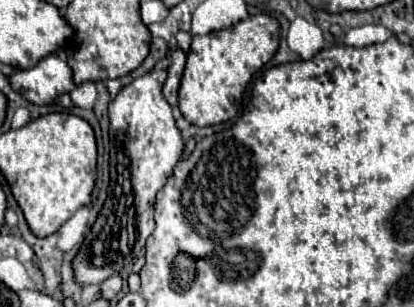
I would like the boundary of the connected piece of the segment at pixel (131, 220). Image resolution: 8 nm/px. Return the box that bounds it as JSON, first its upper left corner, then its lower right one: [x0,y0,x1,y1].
[74,71,184,285]

